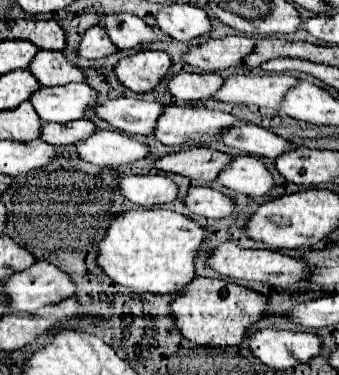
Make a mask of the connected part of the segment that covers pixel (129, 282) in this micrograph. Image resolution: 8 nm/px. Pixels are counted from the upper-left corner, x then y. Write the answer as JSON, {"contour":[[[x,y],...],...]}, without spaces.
{"contour":[[[133,208],[111,220],[105,236],[95,244],[95,262],[115,284],[141,292],[175,294],[195,278],[193,258],[205,234],[197,222],[183,214],[163,208]]]}

